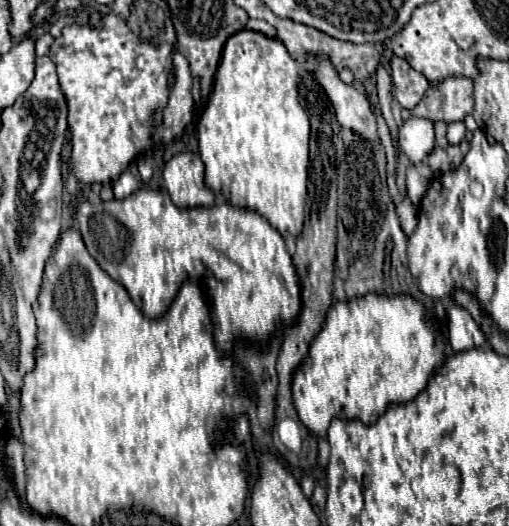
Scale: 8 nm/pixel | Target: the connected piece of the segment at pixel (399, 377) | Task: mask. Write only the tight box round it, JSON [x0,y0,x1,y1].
[291,294,443,438]

